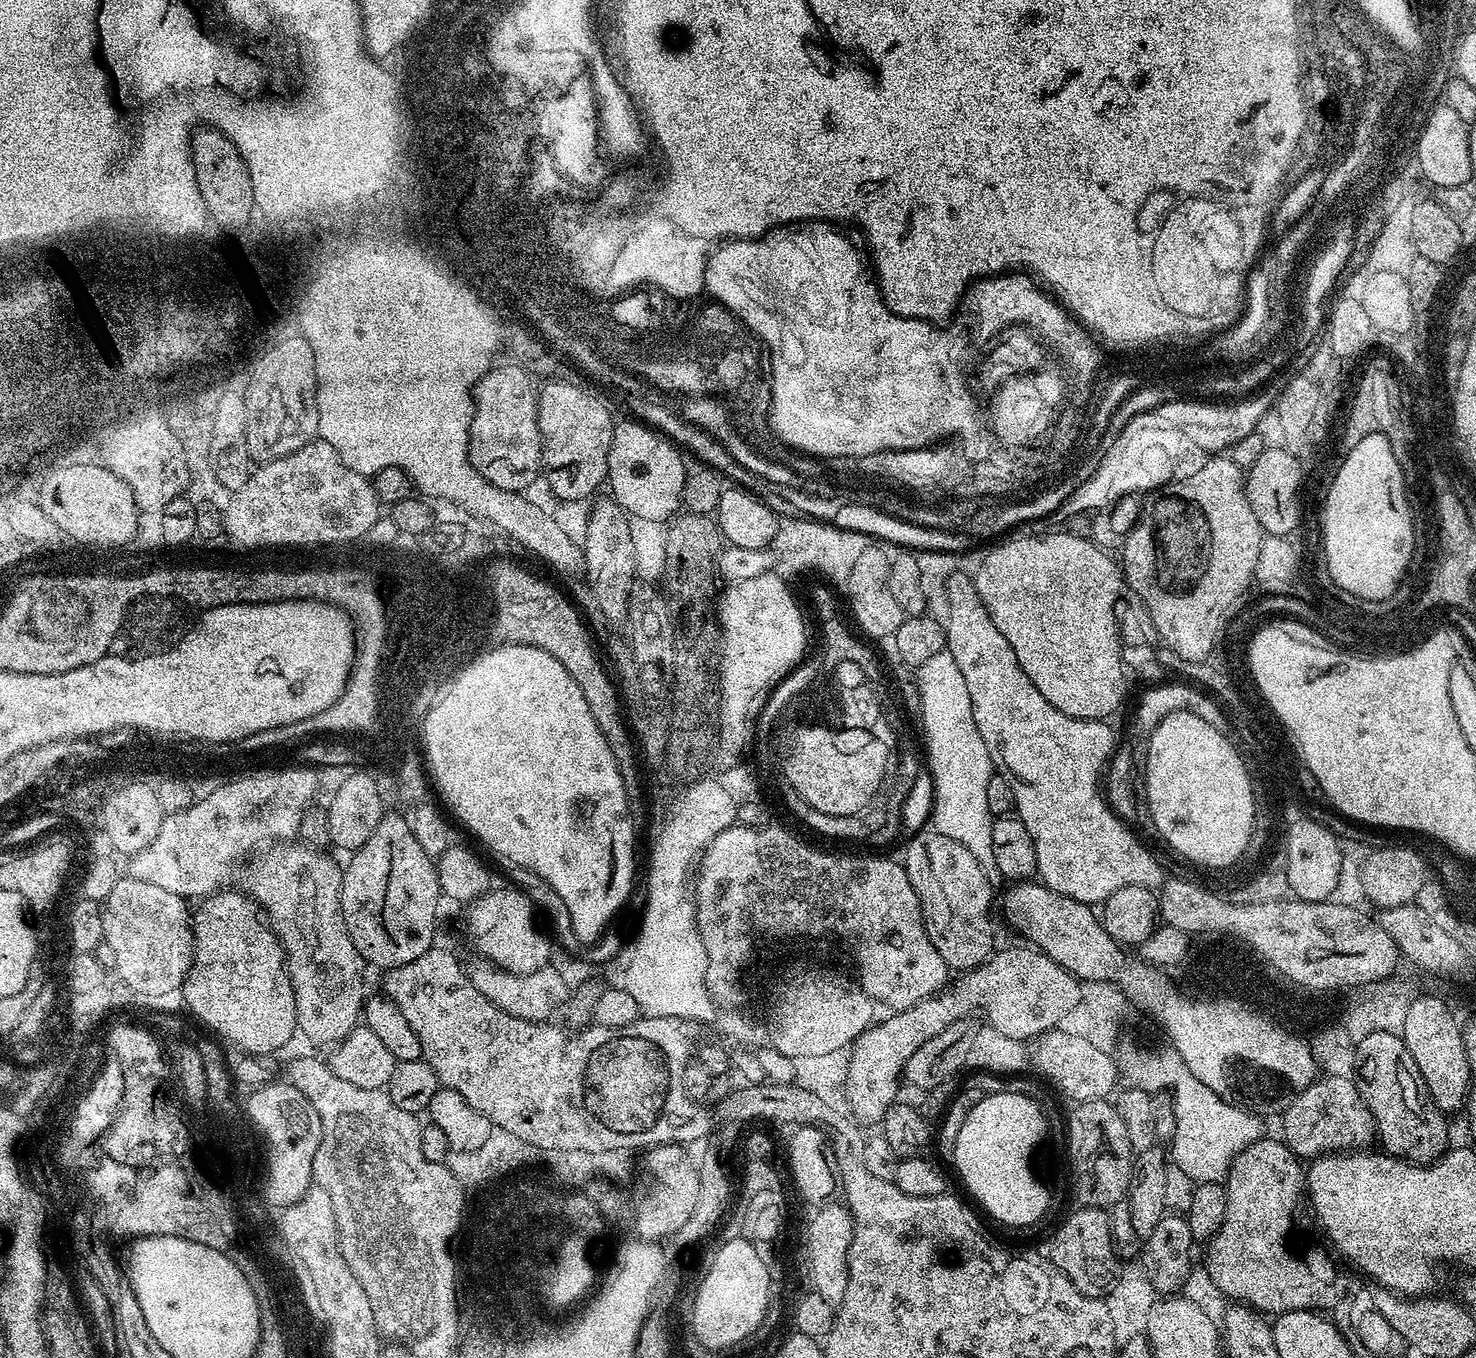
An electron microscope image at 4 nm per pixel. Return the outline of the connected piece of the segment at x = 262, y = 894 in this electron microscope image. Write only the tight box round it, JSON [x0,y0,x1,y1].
[247,842,366,1046]

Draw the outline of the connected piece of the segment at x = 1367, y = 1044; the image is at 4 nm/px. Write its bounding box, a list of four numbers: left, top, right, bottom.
[1354,1031,1448,1164]

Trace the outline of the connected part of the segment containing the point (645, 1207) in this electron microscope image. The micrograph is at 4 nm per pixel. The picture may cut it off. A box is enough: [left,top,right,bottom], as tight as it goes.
[636,1144,696,1241]

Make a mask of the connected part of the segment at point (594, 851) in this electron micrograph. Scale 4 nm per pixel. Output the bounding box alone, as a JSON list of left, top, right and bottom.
[426,644,636,946]

